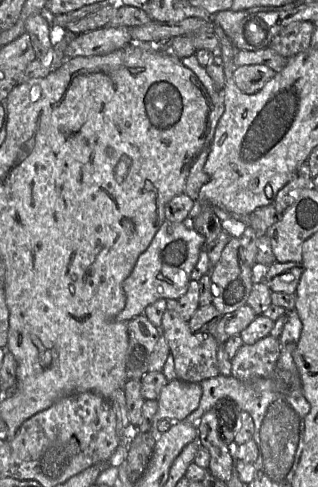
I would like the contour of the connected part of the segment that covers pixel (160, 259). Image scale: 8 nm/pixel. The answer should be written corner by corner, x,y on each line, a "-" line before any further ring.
164,221
123,282
126,303
123,310
117,314
116,321
128,322
143,314
144,309
158,299
178,300
183,296
191,280
190,274
201,250
205,249
205,244
205,238
193,227
187,227
183,222

